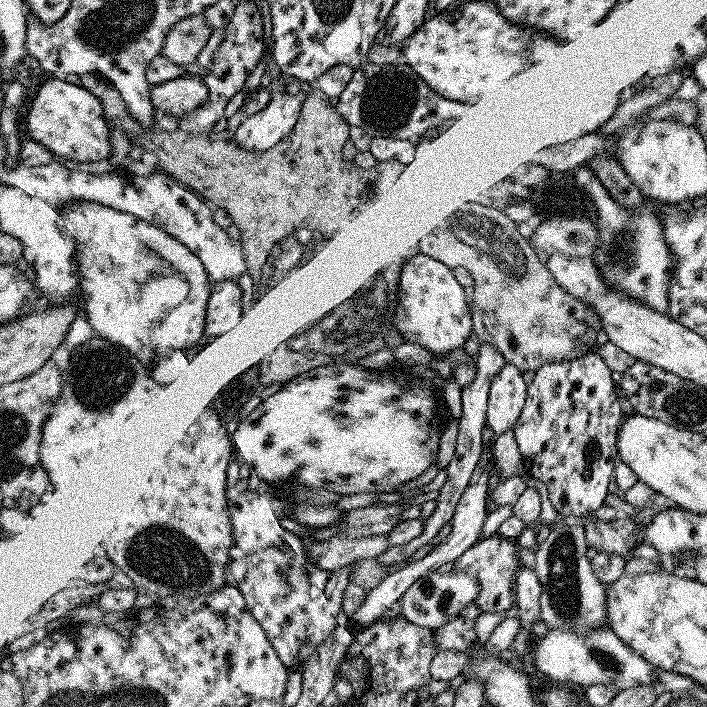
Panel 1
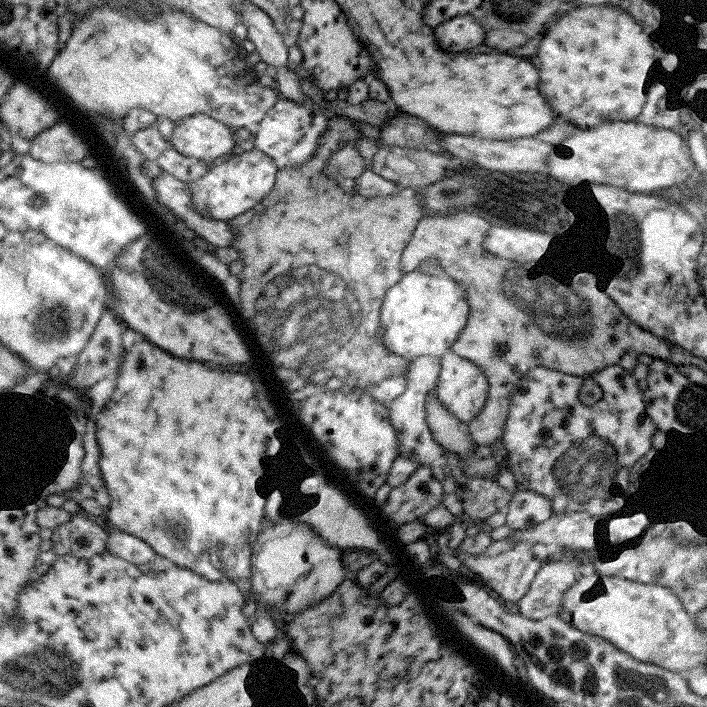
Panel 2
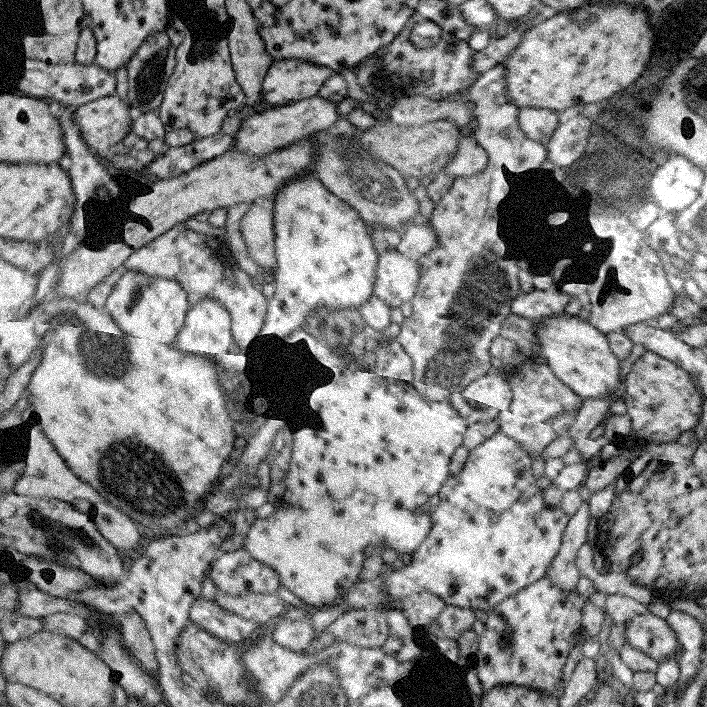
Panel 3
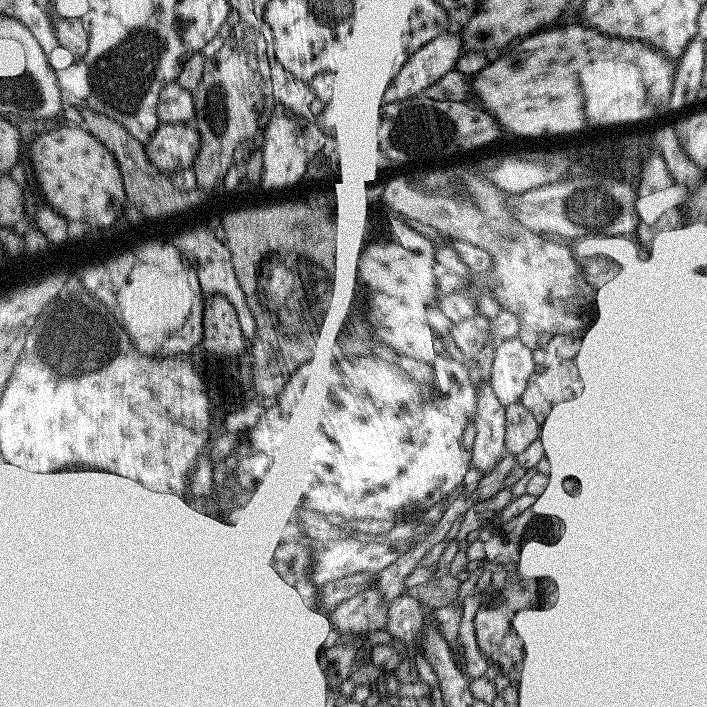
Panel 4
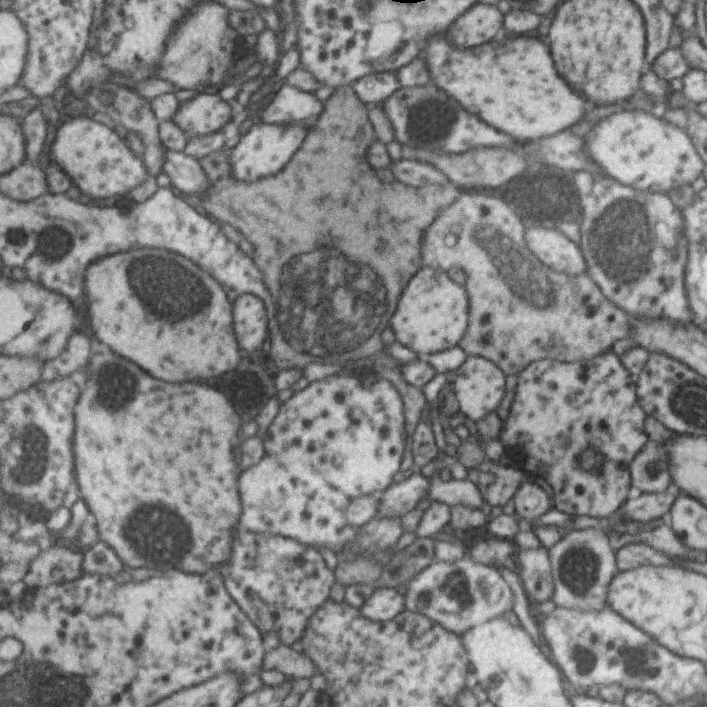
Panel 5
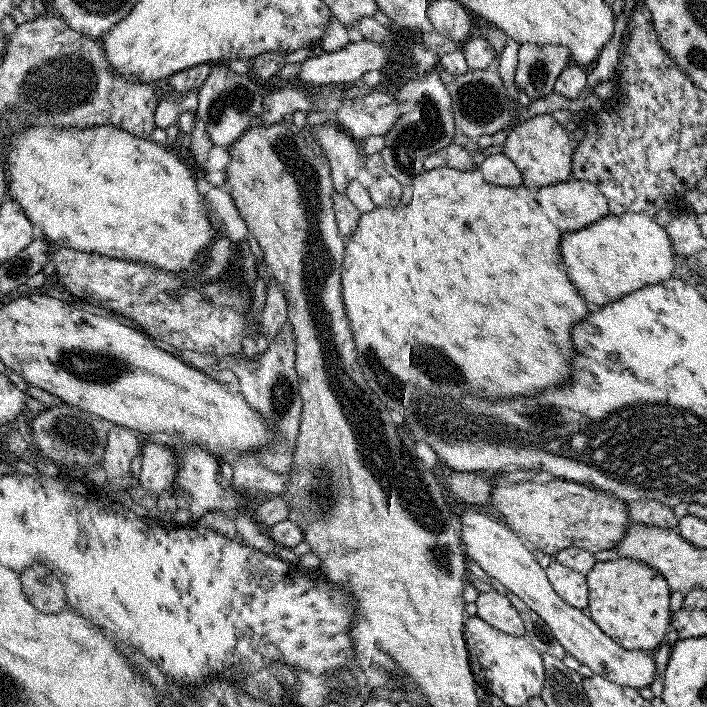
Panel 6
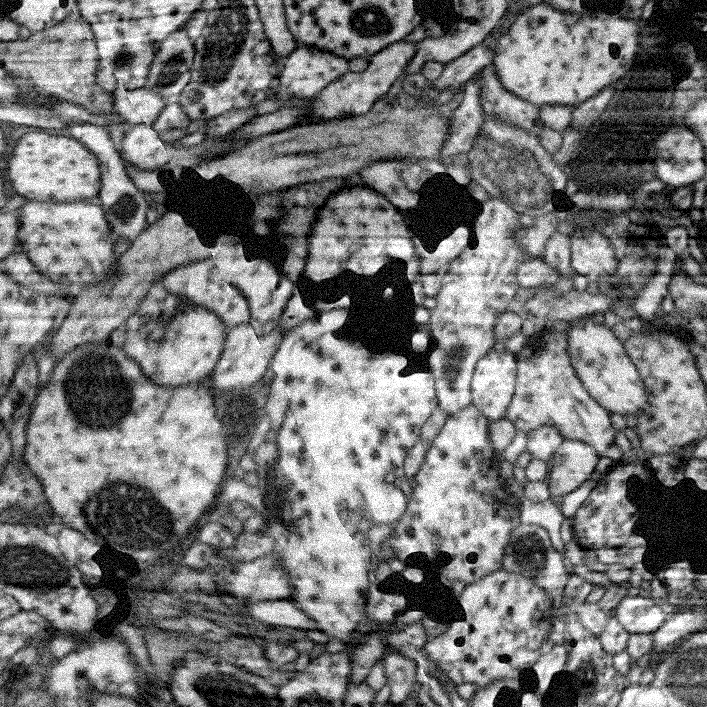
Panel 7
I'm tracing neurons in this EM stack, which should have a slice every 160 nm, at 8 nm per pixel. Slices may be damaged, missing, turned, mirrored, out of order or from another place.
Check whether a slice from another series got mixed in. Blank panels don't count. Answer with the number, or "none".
6

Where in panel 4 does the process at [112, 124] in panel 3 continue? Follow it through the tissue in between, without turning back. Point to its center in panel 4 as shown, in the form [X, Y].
[173, 147]

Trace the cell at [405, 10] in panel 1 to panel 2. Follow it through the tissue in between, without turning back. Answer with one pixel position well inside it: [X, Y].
[461, 34]

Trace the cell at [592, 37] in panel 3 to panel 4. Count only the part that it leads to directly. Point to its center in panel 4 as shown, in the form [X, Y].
[569, 91]

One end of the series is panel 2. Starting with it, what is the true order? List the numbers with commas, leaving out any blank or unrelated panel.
2, 5, 1, 4, 7, 3

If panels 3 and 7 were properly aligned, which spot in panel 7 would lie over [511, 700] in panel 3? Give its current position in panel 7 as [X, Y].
[489, 686]

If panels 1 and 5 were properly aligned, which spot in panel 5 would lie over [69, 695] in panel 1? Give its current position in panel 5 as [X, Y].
[43, 661]

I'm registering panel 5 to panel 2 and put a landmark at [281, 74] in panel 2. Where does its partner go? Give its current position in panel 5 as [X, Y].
[294, 48]

